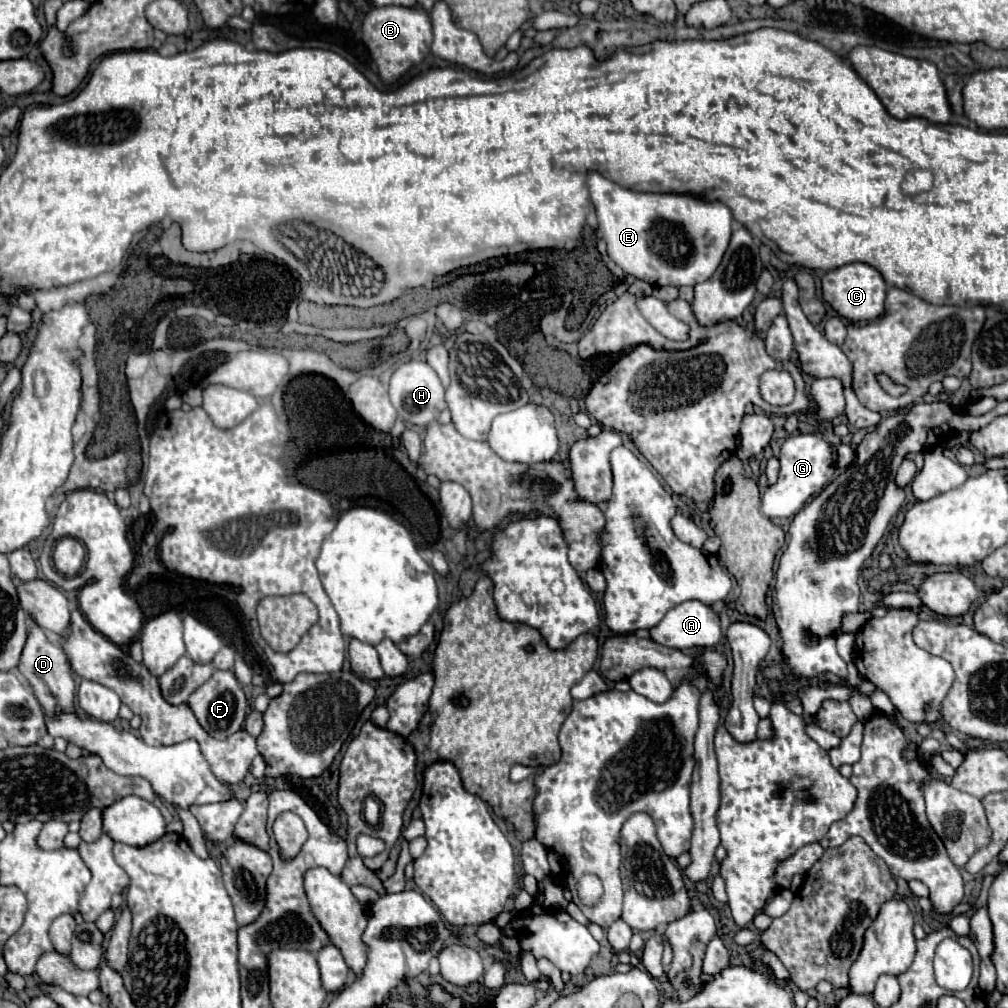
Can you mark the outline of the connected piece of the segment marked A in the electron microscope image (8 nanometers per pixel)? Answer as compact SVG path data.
M699 601L673 607L649 633L655 643L679 650L715 647L721 639L719 617Z

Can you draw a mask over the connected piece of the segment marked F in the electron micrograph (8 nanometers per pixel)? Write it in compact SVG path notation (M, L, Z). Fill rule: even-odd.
M215 671L213 677L201 685L187 703L193 711L193 715L197 717L199 725L215 739L225 739L233 733L237 733L243 727L245 721L245 709L247 709L247 701L245 701L245 693L241 689L241 683L237 681L237 677L233 675L233 671Z

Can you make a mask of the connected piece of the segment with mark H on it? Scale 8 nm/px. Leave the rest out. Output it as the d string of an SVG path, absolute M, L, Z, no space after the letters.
M407 361L399 365L389 381L389 399L401 419L409 421L417 427L427 427L431 421L439 417L439 413L447 407L445 403L445 389L437 377L437 373L425 361Z

